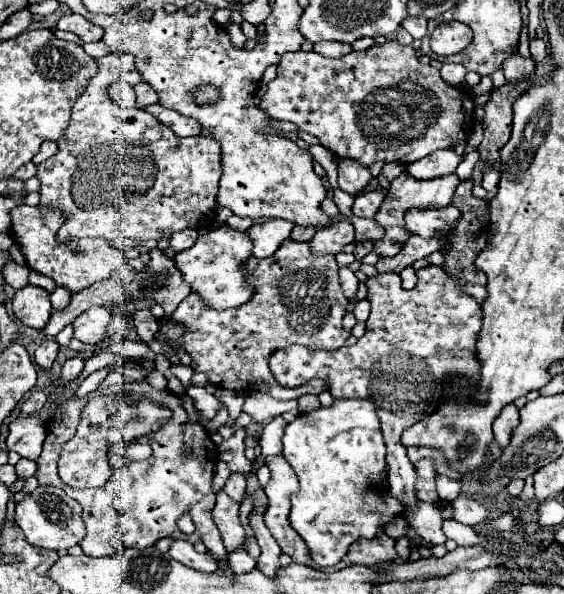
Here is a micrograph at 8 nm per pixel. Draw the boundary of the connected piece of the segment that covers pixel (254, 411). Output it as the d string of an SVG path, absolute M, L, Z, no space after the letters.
M250 392L244 400L244 412L248 412L254 422L270 420L278 414L284 414L284 412L297 407L297 400L278 401L274 400L270 394L264 394L264 392Z

